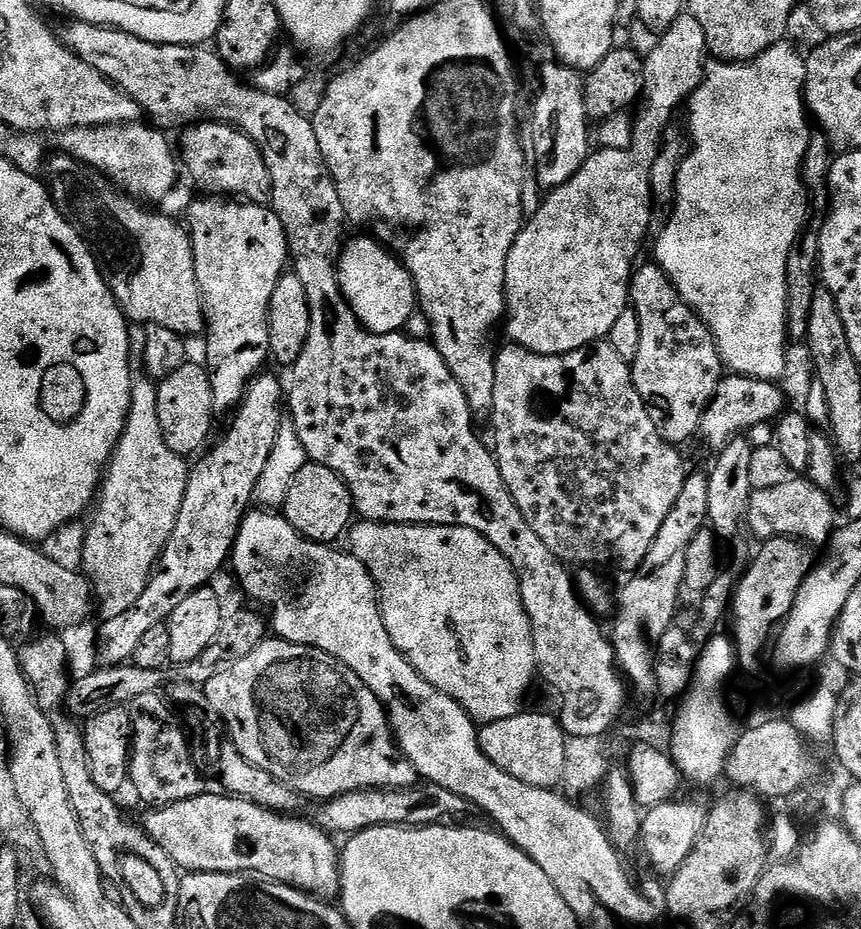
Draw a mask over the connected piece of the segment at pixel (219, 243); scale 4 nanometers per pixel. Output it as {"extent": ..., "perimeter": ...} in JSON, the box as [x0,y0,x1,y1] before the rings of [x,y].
{"extent":[186,198,290,413],"perimeter":[[[196,198],[192,205],[188,208],[188,221],[186,227],[189,236],[192,238],[192,253],[194,254],[194,270],[196,271],[196,286],[200,292],[200,307],[204,312],[203,327],[208,330],[208,341],[204,344],[204,360],[206,365],[206,375],[208,378],[208,389],[211,392],[212,406],[217,413],[231,413],[237,407],[240,400],[243,399],[244,390],[248,387],[248,383],[253,376],[257,375],[258,370],[264,364],[264,360],[269,359],[268,355],[268,306],[270,298],[274,294],[274,286],[279,282],[280,277],[285,275],[287,265],[290,260],[288,251],[288,237],[284,234],[282,222],[278,219],[275,212],[267,207],[259,208],[256,204],[235,204],[237,201],[232,198],[225,199],[223,202],[213,202],[208,198]]]}

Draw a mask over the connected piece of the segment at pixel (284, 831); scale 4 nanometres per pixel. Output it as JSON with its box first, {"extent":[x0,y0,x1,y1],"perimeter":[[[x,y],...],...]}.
{"extent":[142,794,338,896],"perimeter":[[[201,794],[173,804],[157,807],[142,823],[143,831],[152,843],[157,844],[168,855],[169,861],[185,873],[221,872],[230,876],[247,874],[249,877],[261,876],[272,884],[285,884],[312,896],[328,896],[338,888],[338,848],[332,845],[333,837],[315,823],[306,824],[294,820],[290,814],[277,814],[264,809],[249,800],[242,800],[231,794],[208,796]]]}

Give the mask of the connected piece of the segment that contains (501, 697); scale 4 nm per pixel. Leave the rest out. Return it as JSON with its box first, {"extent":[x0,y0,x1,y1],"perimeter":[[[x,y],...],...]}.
{"extent":[350,522,534,725],"perimeter":[[[360,522],[355,528],[350,532],[351,555],[364,563],[376,584],[385,634],[411,669],[481,725],[518,715],[528,683],[534,680],[532,635],[513,577],[494,559],[487,542],[469,528],[371,522]]]}

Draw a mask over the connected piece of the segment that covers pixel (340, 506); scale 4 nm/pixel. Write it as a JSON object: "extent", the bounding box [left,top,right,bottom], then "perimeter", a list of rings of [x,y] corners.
{"extent":[282,462,354,546],"perimeter":[[[308,462],[289,483],[282,505],[282,515],[299,536],[314,544],[332,546],[344,531],[344,535],[349,531],[348,519],[354,516],[354,509],[343,480],[321,464]]]}

